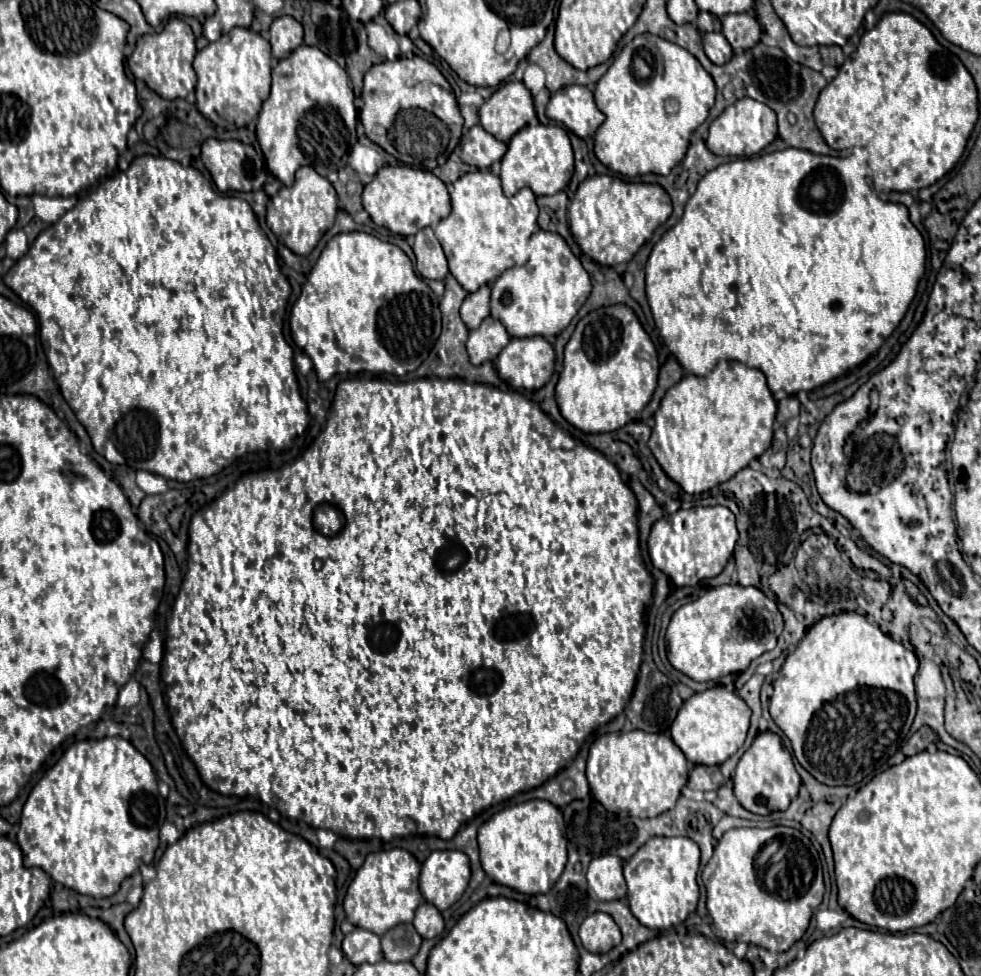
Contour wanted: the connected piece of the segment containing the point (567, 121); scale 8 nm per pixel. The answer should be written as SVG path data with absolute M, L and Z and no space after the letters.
M565 86L547 104L547 116L561 122L579 138L589 138L603 124L605 116L597 108L593 94L585 86Z

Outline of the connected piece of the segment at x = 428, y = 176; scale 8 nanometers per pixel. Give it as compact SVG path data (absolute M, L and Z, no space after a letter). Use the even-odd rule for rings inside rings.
M383 166L381 172L365 186L362 205L377 226L393 234L409 236L425 226L439 224L451 212L451 200L445 184L431 172L413 170L409 166Z

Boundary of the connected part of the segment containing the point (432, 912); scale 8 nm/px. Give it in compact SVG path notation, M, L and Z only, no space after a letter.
M421 904L417 908L415 918L413 918L413 926L415 926L415 930L419 932L419 936L423 940L437 938L443 932L443 928L445 928L441 914L431 904Z

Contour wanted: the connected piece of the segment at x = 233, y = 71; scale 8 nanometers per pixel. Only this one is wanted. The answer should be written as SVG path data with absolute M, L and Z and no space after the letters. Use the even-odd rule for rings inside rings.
M235 27L217 42L207 44L195 56L197 110L215 126L225 130L243 128L253 122L271 88L271 46L250 28Z

